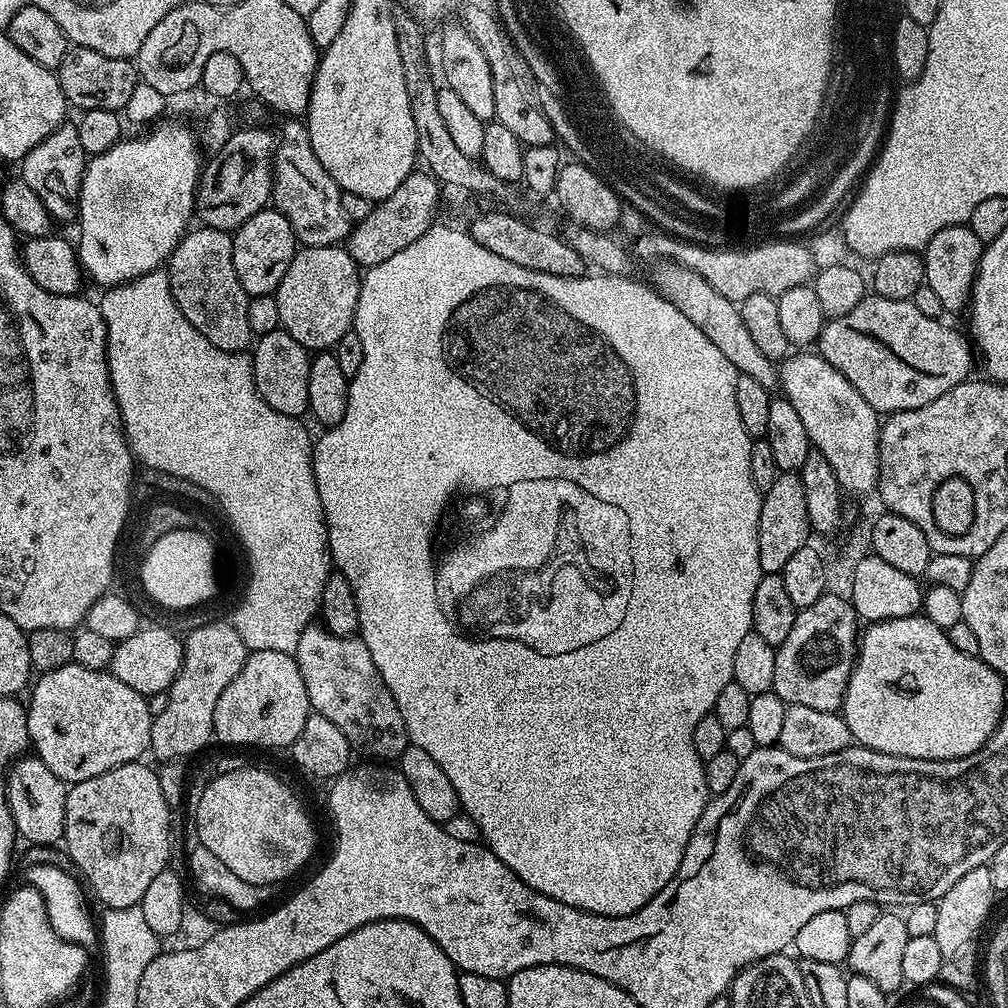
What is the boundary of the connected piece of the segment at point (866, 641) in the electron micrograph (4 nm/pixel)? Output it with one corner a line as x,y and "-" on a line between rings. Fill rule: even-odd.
923,614
898,618
897,620
878,620
869,623
865,628
868,629
865,632
863,629
862,635
858,640
856,663
852,665
852,673
848,676
848,685
846,686
842,709
846,726
850,726
850,734
857,745
869,748
875,752
890,754
891,756
901,756
902,758
957,760
977,752
995,734
997,726
1000,725
1000,718
1006,712
1006,708
1004,708
1004,688
1006,688
1006,682
985,660
980,659
979,656
962,654
962,650
958,650
950,643
947,631
934,626
934,622
930,622

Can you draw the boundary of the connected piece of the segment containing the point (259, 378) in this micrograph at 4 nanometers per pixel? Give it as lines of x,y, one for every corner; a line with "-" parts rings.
277,330
255,341
250,359
258,394
262,394
266,403
278,410
278,414
303,417
308,412
308,387
312,365
309,349
302,347
289,332

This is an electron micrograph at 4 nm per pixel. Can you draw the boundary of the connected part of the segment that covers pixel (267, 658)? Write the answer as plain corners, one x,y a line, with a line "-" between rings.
278,650
249,651
242,670
238,670
238,678
222,690
222,698
218,698
218,706
214,708
215,739
224,744
253,744
256,748
287,749
302,734
302,726
306,726
306,718
310,709
306,682
302,682
302,670
298,670
295,655

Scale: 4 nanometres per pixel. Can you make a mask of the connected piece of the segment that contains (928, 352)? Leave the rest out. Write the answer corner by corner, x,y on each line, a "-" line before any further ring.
872,294
850,314
825,323
818,354
838,370
866,398
878,414
918,410
946,390
954,390
973,375
974,348
969,337
944,325
943,319
926,318
911,300
891,300

